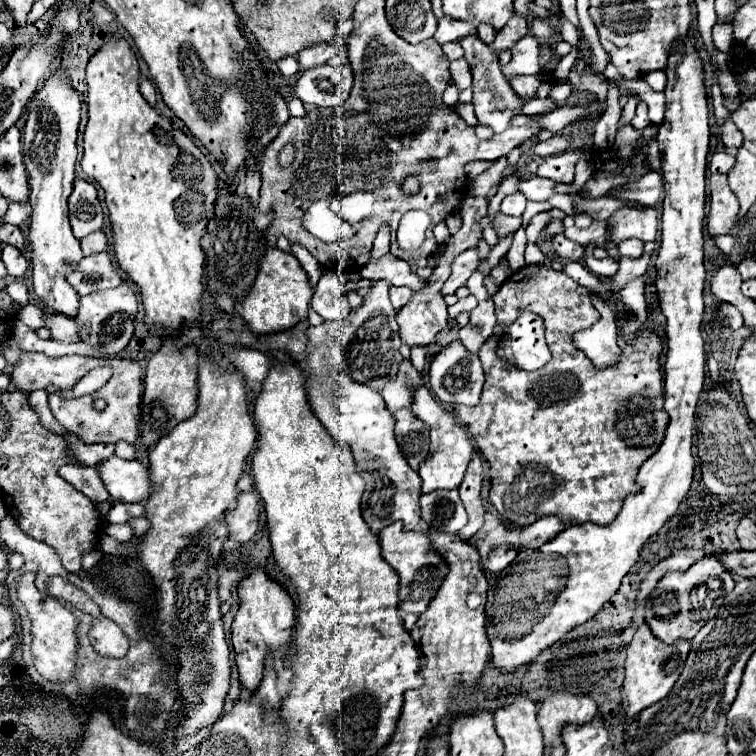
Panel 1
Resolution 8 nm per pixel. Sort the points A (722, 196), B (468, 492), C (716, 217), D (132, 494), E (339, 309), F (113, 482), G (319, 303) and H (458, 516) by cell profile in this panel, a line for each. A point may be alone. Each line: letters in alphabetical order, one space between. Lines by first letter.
A C
B
D F
E G
H

